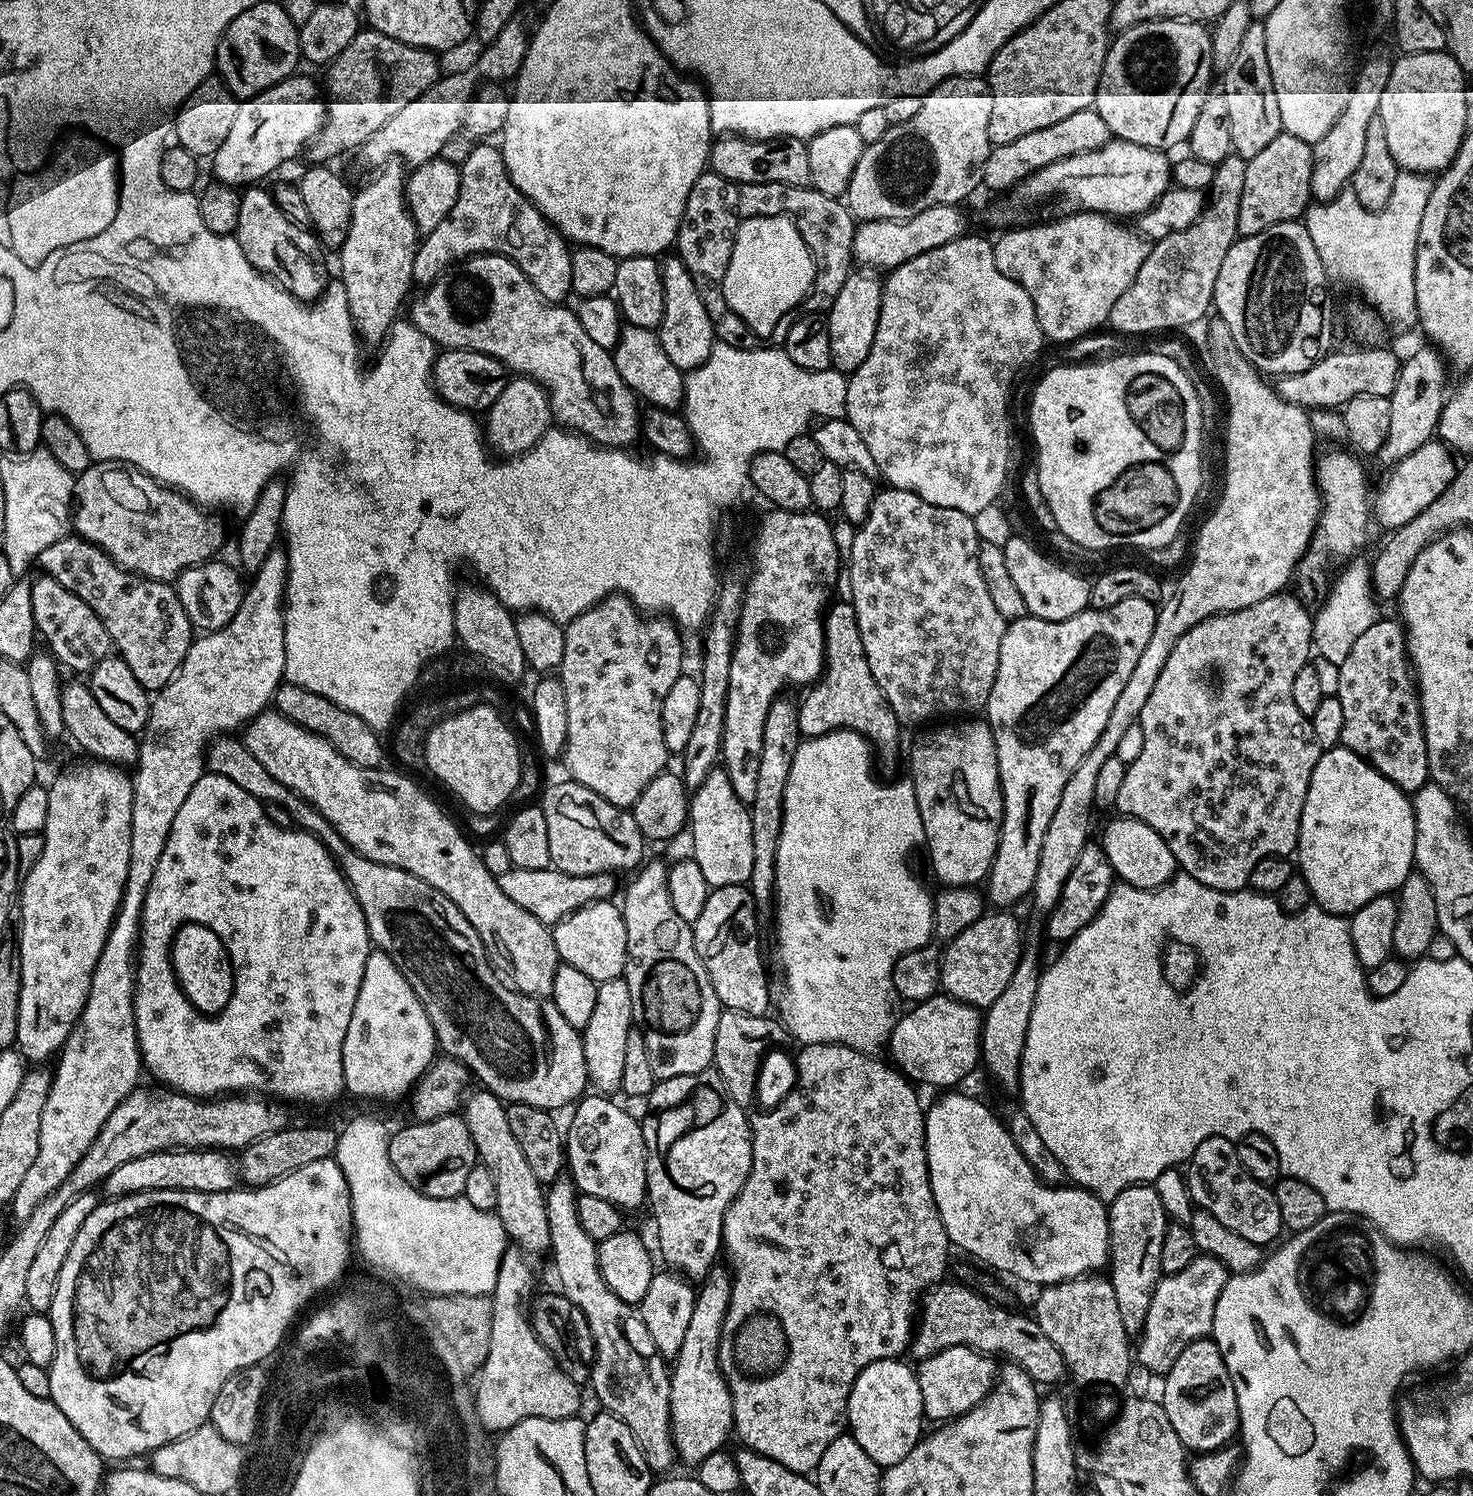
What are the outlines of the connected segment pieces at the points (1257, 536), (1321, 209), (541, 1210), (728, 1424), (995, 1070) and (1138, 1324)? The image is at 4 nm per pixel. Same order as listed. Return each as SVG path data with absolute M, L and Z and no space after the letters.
M1212 318L1207 324L1208 348L1212 351L1212 364L1216 367L1216 380L1220 383L1218 388L1222 396L1224 391L1224 396L1228 399L1228 437L1224 440L1224 493L1221 494L1216 509L1209 514L1208 521L1200 528L1196 553L1191 553L1184 577L1177 582L1176 589L1169 596L1167 593L1163 597L1159 605L1154 634L1150 634L1146 650L1142 650L1126 686L1122 686L1114 701L1114 710L1110 710L1110 718L1106 718L1106 730L1098 734L1098 742L1090 746L1090 754L1086 754L1086 758L1078 762L1074 774L1070 774L1070 779L1062 789L1062 798L1058 798L1058 807L1050 817L1050 826L1046 826L1046 835L1042 837L1042 851L1038 853L1038 874L1034 874L1034 886L1030 893L1030 901L1041 914L1051 912L1052 907L1060 901L1062 890L1078 863L1078 854L1082 854L1084 847L1090 843L1088 831L1092 828L1091 812L1094 812L1094 785L1098 773L1104 763L1116 754L1118 741L1123 738L1126 729L1139 721L1142 706L1146 706L1150 699L1154 682L1158 682L1158 674L1162 674L1162 666L1166 666L1166 658L1170 658L1170 650L1174 650L1174 642L1178 642L1178 638L1182 638L1186 630L1198 626L1198 622L1206 618L1217 616L1219 612L1233 612L1254 606L1262 602L1262 598L1281 595L1291 580L1293 583L1300 559L1308 553L1312 535L1316 533L1316 523L1320 520L1320 489L1316 486L1314 467L1318 437L1312 429L1311 415L1299 404L1286 402L1286 398L1278 395L1275 387L1249 364L1238 350L1234 334L1230 334L1230 326L1226 326L1226 322Z
M1401 170L1398 178L1394 178L1394 194L1390 194L1390 202L1382 210L1366 210L1351 190L1345 190L1333 200L1313 203L1302 217L1310 242L1314 242L1314 250L1318 250L1318 258L1322 258L1329 277L1337 276L1353 284L1385 325L1393 324L1400 332L1417 323L1414 262L1418 230L1433 183L1431 175Z
M487 1090L473 1091L467 1097L466 1103L462 1108L462 1115L470 1134L474 1138L474 1146L479 1163L486 1165L494 1174L494 1194L496 1195L496 1207L494 1209L496 1217L504 1224L504 1229L508 1235L509 1241L515 1247L524 1249L525 1253L549 1251L548 1243L550 1242L550 1226L546 1218L546 1206L544 1205L545 1189L534 1178L534 1173L530 1170L526 1158L522 1155L522 1149L519 1148L513 1132L510 1130L510 1122L506 1122L508 1109L505 1101L500 1100L496 1095Z
M723 1267L712 1269L708 1279L699 1285L696 1294L694 1314L690 1318L690 1327L686 1330L686 1338L682 1341L682 1350L670 1368L672 1381L670 1382L670 1418L672 1419L672 1445L676 1448L679 1463L699 1466L703 1460L710 1458L710 1454L721 1451L724 1444L734 1432L732 1419L732 1395L728 1383L720 1372L720 1331L728 1313L728 1303L732 1293L731 1275Z
M1025 947L1006 990L982 1012L980 1058L985 1065L988 1063L989 1074L1008 1092L1015 1093L1020 1087L1022 1050L1026 1046L1026 1030L1030 1028L1030 1013L1034 1010L1034 998L1038 996L1041 971L1039 951L1035 947Z
M1151 1183L1130 1184L1118 1194L1106 1208L1106 1252L1110 1257L1110 1279L1114 1286L1114 1298L1118 1298L1118 1310L1122 1314L1122 1326L1130 1334L1139 1334L1144 1328L1146 1314L1150 1310L1150 1298L1161 1278L1162 1238L1170 1217L1164 1213L1164 1200L1155 1192Z

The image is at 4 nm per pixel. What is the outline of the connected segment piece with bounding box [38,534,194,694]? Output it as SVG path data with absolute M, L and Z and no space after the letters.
M69 534L46 546L38 564L71 592L86 594L90 610L102 618L115 651L134 670L134 678L138 678L143 688L155 694L172 681L190 650L194 629L171 583L130 575L97 544L82 539L79 534Z

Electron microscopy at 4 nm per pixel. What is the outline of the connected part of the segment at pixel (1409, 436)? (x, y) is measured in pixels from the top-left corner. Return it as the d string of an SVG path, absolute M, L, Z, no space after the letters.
M1427 347L1418 349L1409 360L1405 359L1401 363L1398 382L1394 382L1394 390L1388 397L1390 431L1386 434L1386 442L1382 442L1382 450L1378 454L1378 460L1385 466L1402 462L1402 458L1414 454L1418 446L1436 436L1436 427L1446 399L1444 383L1447 382L1449 373L1446 371L1446 361L1439 351L1435 347Z

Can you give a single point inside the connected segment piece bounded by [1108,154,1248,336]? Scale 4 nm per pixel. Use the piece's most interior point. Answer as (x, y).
(1174, 289)

